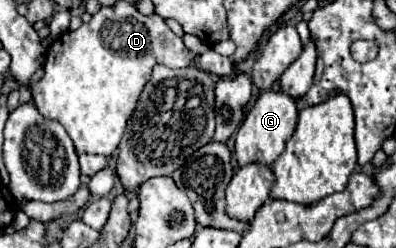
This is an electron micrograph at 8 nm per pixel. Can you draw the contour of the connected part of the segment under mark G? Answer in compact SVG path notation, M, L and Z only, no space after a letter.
M267 89L263 91L255 105L249 109L245 121L241 123L237 135L235 135L235 159L239 165L247 165L247 163L267 163L271 165L283 151L285 151L285 143L291 139L291 135L295 133L295 125L297 125L297 99L283 93L283 91L275 91L275 89Z

